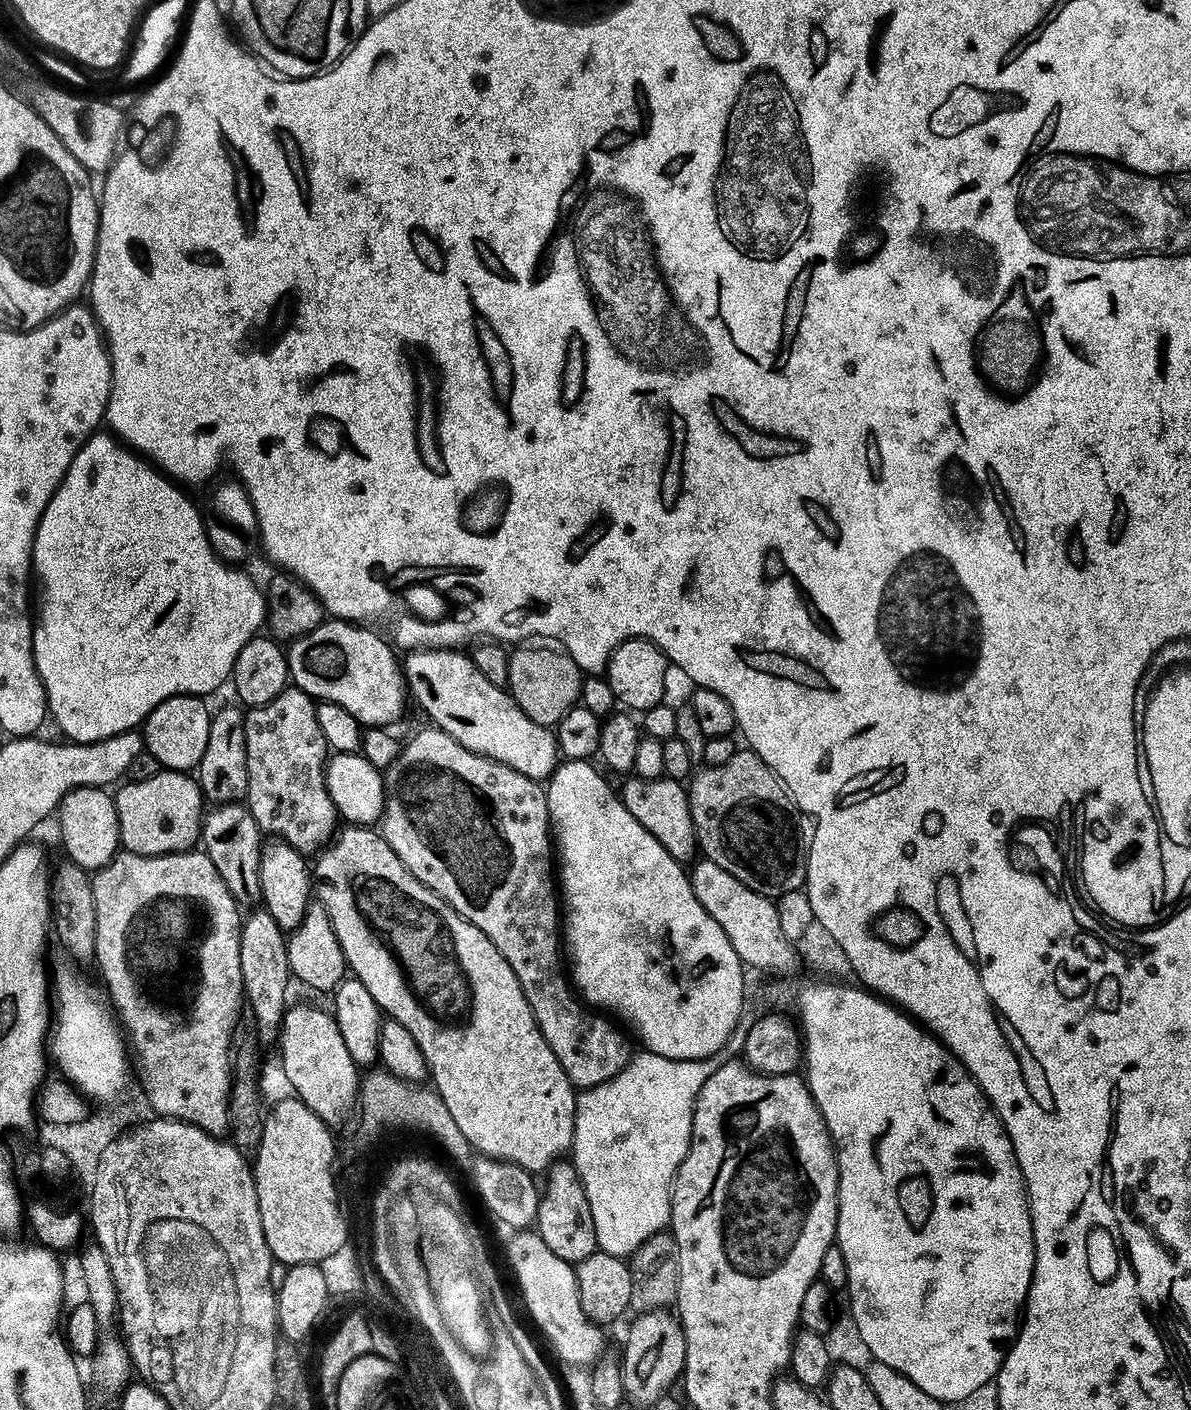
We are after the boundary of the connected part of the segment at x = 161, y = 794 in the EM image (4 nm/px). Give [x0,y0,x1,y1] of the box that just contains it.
[114,770,206,856]

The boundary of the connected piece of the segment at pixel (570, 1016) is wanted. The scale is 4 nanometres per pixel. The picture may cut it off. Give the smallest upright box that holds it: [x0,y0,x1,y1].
[382,727,630,1090]

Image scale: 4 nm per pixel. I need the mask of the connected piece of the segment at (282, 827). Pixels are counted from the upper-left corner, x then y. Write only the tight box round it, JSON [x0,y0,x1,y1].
[244,686,338,854]

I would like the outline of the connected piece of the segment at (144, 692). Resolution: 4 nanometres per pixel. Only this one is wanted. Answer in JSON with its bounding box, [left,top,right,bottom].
[32,430,268,744]

